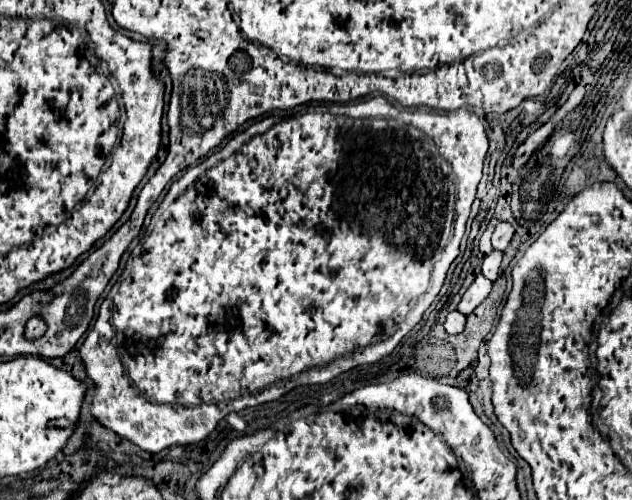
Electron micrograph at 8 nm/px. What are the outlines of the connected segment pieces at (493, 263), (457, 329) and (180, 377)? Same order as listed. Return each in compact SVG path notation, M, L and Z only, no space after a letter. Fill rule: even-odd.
M492 251L490 255L486 255L486 259L484 259L484 263L482 263L482 275L484 275L486 279L490 279L492 283L498 279L500 261L502 261L502 253Z
M452 311L444 321L444 329L448 335L458 335L464 331L464 323L466 323L466 317L460 315L460 311Z
M336 105L336 107L320 107L320 111L308 111L302 115L291 116L286 121L272 121L270 117L262 119L262 123L254 123L252 127L236 133L234 139L228 141L222 149L206 157L202 163L190 167L178 181L172 183L170 191L161 202L154 218L152 217L147 229L147 231L152 231L143 241L142 251L134 255L132 259L130 275L122 279L112 299L108 297L100 305L98 319L80 347L82 365L86 369L86 375L92 379L96 387L92 403L90 403L90 413L100 425L132 441L134 445L138 445L140 449L148 453L160 453L162 449L170 445L198 443L206 439L230 411L242 411L246 407L276 401L278 387L270 387L272 383L288 379L288 383L284 383L284 391L280 391L278 395L280 399L282 395L296 389L298 385L328 383L348 369L373 364L386 357L388 353L392 353L392 349L400 343L400 339L422 319L424 311L432 305L432 301L440 293L450 263L460 253L458 251L460 239L466 229L470 205L476 197L476 187L480 183L482 165L484 165L484 157L488 151L488 137L486 137L484 125L470 107L462 107L446 115L420 111L420 109L416 111L402 109L398 111L398 115L380 115L380 119L348 119L348 113L344 111L356 111L356 109L354 105ZM192 293L194 293L194 303L190 301L190 309L188 309L188 295ZM128 377L152 403L146 401L144 395L140 395L136 387L132 387L132 383L128 383Z

